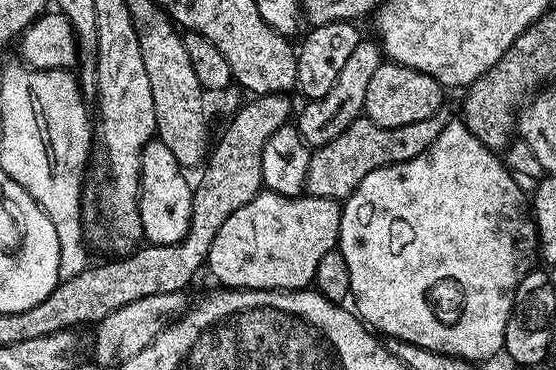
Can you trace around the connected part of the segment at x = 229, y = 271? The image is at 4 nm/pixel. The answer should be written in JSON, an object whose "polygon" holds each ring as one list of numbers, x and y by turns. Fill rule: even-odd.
{"polygon":[[264,190,250,204,242,204,238,212,226,216,226,224,218,228,218,236,210,244,206,270,224,288,302,290,311,287,322,256,337,249,341,209,335,198,287,198,273,190]]}

